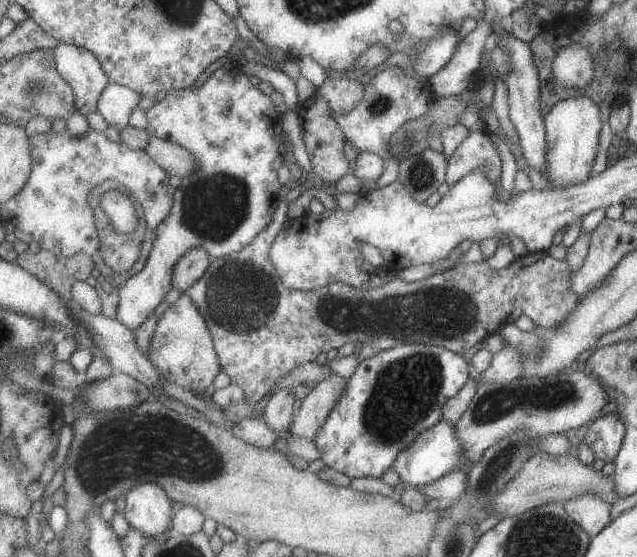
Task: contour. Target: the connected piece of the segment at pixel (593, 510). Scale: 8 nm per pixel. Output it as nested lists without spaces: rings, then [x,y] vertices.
[[[585,493],[562,503],[567,516],[589,538],[594,537],[611,522],[610,507],[594,494]]]

